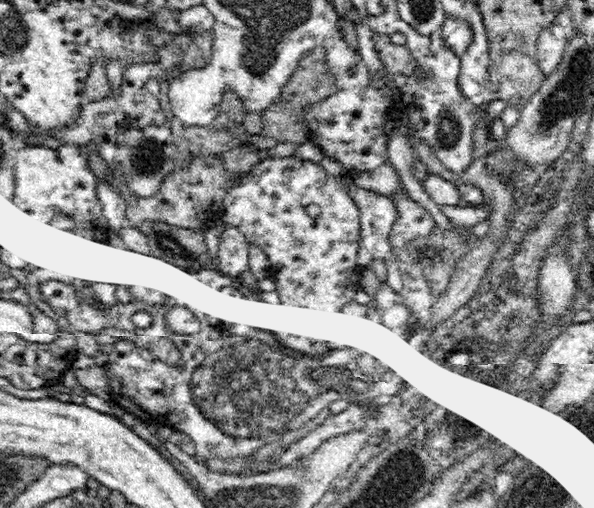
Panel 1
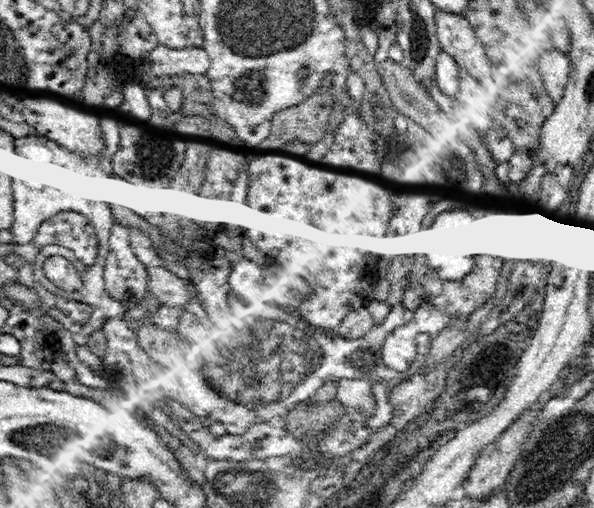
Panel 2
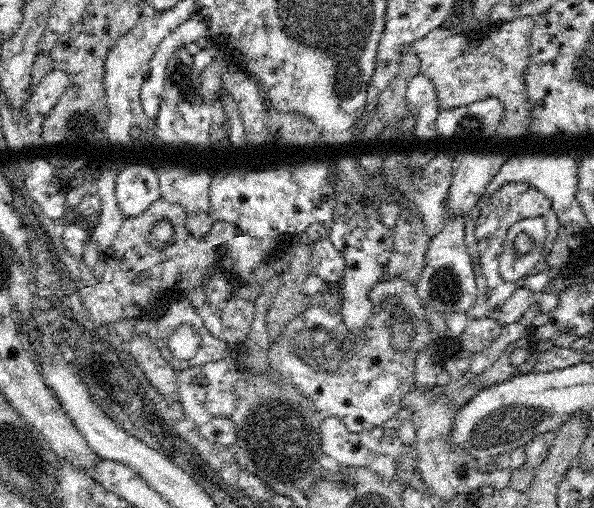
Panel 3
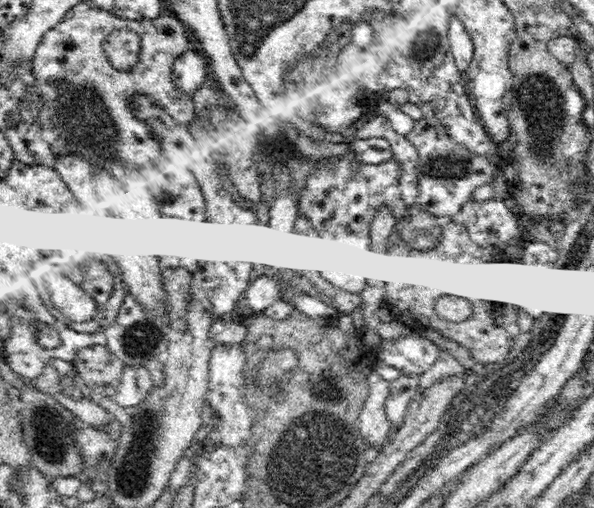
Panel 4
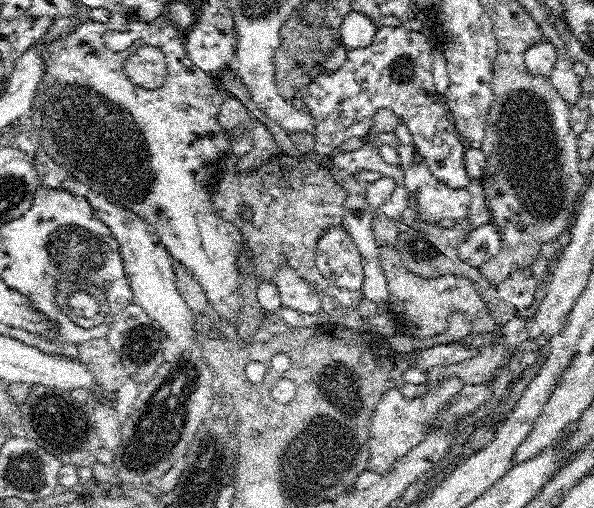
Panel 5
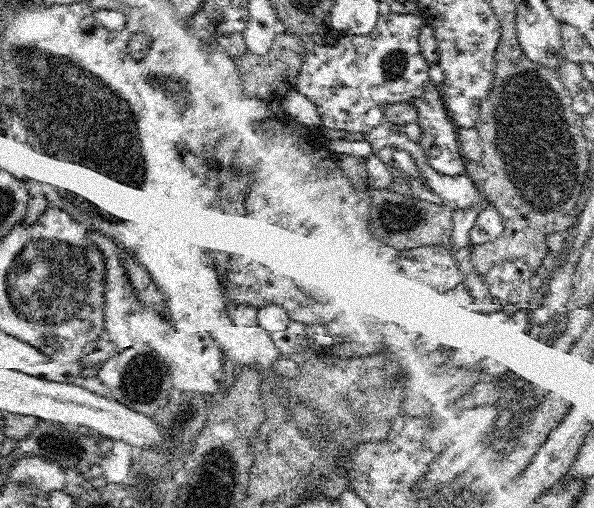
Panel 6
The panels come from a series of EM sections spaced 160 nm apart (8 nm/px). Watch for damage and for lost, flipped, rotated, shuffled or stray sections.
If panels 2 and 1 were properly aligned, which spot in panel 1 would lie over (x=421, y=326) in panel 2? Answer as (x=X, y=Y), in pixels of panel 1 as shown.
(x=408, y=318)

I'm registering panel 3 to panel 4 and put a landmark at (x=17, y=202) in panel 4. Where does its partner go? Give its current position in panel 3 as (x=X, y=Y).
(x=557, y=180)

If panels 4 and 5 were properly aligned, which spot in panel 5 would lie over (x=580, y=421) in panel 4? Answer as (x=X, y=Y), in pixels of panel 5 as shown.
(x=583, y=422)

